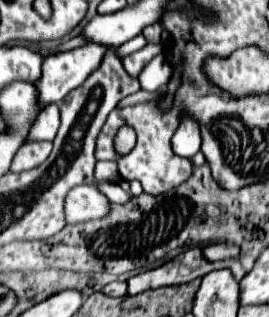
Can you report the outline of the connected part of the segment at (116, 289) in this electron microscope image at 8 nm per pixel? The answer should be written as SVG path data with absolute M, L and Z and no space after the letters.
M115 281L115 283L109 283L101 289L101 293L105 295L113 295L113 297L121 297L121 295L127 295L127 283L121 283L121 281Z

